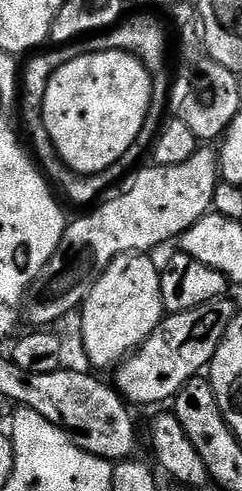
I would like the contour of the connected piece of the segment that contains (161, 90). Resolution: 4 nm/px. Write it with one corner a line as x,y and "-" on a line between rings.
169,74
164,77
153,77
153,87
154,87
154,95
150,100
150,112
148,113
148,117
144,121
144,129
140,133
140,137
138,138
138,142
132,144
132,146
128,149
128,153
124,153
124,157
120,157
120,161
118,163
112,164
108,169
104,169
100,173
96,173
95,175
78,175
75,171
70,170
69,167
66,166
65,163
62,162
58,157
58,151
55,150
54,146
50,144
50,139
45,135
43,129
29,129
28,137
30,137
30,143
34,146
34,151
32,150
32,155
35,160
40,164
41,170
44,172
47,180
59,192
63,191
64,194
67,195
68,198
71,199
74,203
90,203
93,204
95,200
94,198
97,195
105,196
113,183
118,183
122,178
125,177
126,174
129,176
131,172
135,170
139,166
138,158
142,155
142,147
149,148
152,143
152,137
157,136
160,130
160,124
163,122
164,114
162,115
162,110
165,112
168,107
168,96
170,93
170,88
172,86
172,79

